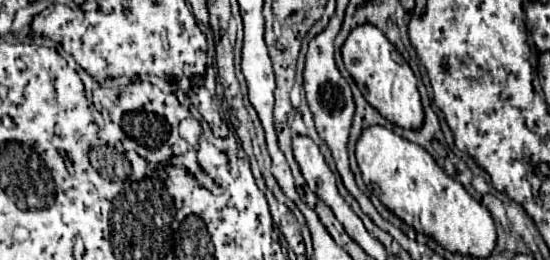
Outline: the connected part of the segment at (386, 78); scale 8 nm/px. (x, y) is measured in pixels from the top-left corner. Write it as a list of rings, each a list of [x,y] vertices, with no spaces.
[[[372,24],[358,26],[350,32],[342,46],[344,66],[358,84],[362,96],[392,124],[404,130],[420,130],[424,124],[424,110],[416,88],[416,76],[402,54],[390,44],[390,40]]]

